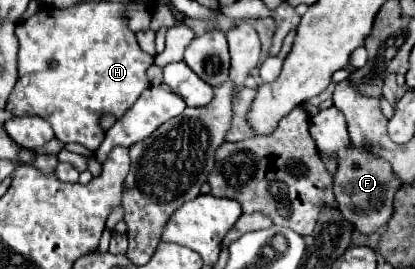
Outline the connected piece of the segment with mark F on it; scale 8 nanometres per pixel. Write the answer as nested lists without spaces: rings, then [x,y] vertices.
[[[345,150],[333,180],[333,192],[341,212],[361,234],[373,234],[377,228],[389,222],[393,214],[393,196],[397,186],[399,182],[395,182],[395,176],[391,174],[391,166],[387,166],[387,162],[375,158],[367,150],[361,152]]]

